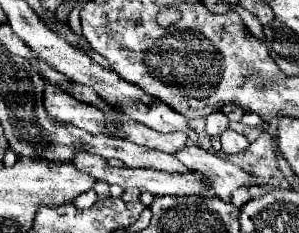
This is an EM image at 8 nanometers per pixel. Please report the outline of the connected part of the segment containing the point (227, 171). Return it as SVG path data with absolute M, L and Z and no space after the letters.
M184 146L182 152L174 154L184 166L188 166L190 170L198 170L204 176L212 178L214 182L214 192L218 198L222 198L224 202L230 202L232 198L232 188L240 188L240 186L254 186L260 184L260 180L256 180L254 176L248 176L242 168L238 168L236 164L228 162L222 156L210 154L206 150L202 150L200 146Z

